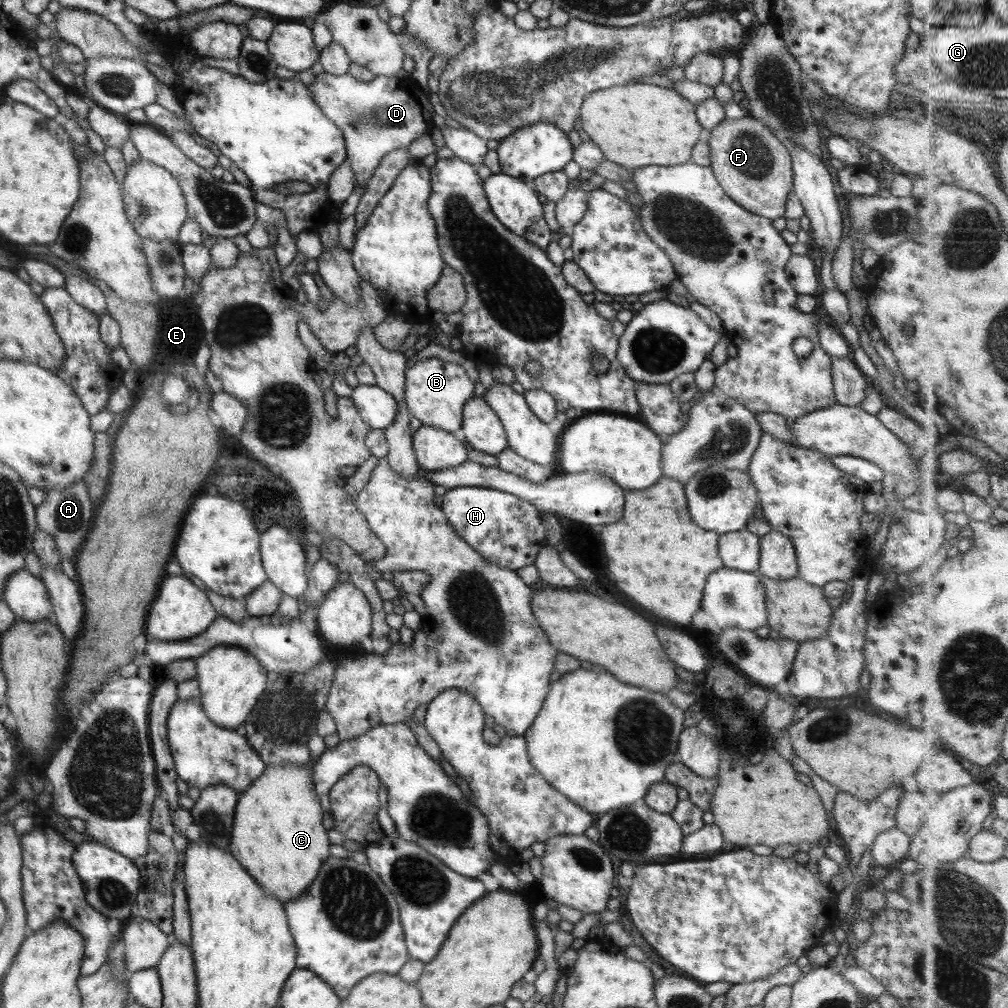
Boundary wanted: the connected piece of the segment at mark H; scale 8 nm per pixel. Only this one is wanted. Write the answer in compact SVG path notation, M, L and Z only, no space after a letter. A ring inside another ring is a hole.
M460 485L442 494L440 507L451 530L488 564L512 571L533 565L541 548L547 545L539 512L518 496L491 488Z

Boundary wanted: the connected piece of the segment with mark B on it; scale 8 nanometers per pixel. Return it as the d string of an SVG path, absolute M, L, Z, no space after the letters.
M437 357L423 358L404 370L403 400L409 416L415 417L420 426L438 428L443 432L459 435L463 405L471 399L473 383L457 363L443 362Z

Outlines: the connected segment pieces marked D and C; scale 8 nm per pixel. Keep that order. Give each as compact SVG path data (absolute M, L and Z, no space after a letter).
M323 72L305 88L323 116L342 132L354 184L363 188L367 188L369 178L373 176L373 170L382 156L396 148L406 147L413 138L423 131L429 132L433 126L431 92L421 90L410 78L374 76L365 83L347 73L331 75Z
M312 761L302 765L266 764L262 773L242 790L243 792L238 795L236 801L233 824L230 828L229 851L267 894L271 892L281 902L288 902L299 896L307 888L307 884L317 876L317 870L329 856L327 848L329 848L330 842L327 841L327 834L321 825L323 811L315 796L312 765Z

